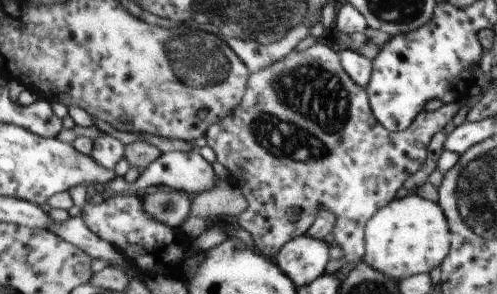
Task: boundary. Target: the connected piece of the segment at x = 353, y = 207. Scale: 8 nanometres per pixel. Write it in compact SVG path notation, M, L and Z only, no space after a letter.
M315 42L314 45L309 46L307 49L283 57L282 60L278 60L277 63L271 64L261 71L251 73L250 81L247 84L245 95L242 97L242 103L234 109L231 113L231 117L226 117L225 120L217 121L217 123L211 124L211 127L207 129L206 145L208 145L215 154L217 164L223 165L227 169L228 174L231 177L241 177L241 185L239 189L245 197L246 206L245 209L236 217L237 223L241 228L245 229L253 241L253 245L256 246L256 250L259 251L264 257L271 257L273 262L275 256L281 251L283 245L289 240L293 240L297 236L303 235L309 231L311 224L317 219L317 212L320 209L328 211L331 215L335 215L335 225L333 225L333 232L329 236L333 237L335 244L341 247L343 251L343 257L345 257L346 263L355 263L361 261L362 256L365 255L365 227L369 223L369 219L377 212L379 208L390 203L395 198L395 191L402 187L402 184L409 180L412 175L418 171L423 165L423 160L427 155L426 147L427 143L434 133L441 132L443 126L447 125L451 121L452 117L457 113L460 105L463 103L450 103L447 105L441 104L441 107L434 109L433 111L425 111L424 109L419 111L412 119L407 129L399 132L391 132L387 130L373 115L373 111L370 109L369 95L366 90L357 85L354 80L346 73L343 66L343 54L339 54L331 47Z

